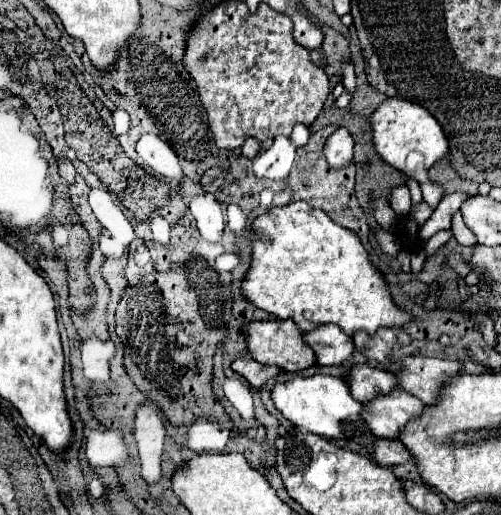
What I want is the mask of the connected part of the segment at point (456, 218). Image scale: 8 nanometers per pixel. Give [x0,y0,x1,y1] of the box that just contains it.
[451,212,477,246]

